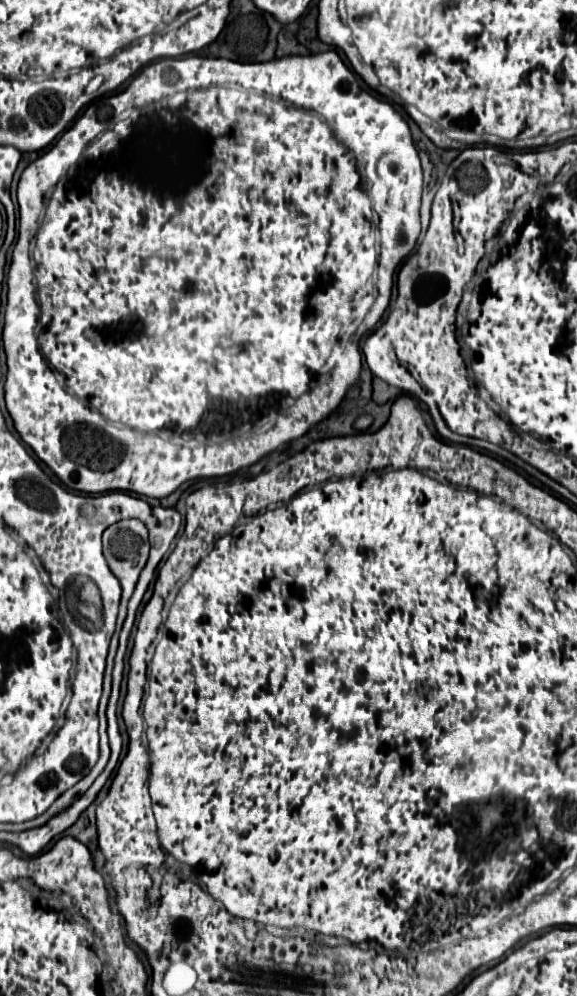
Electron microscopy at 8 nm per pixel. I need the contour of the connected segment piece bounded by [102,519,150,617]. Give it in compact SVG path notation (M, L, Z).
M122 519L114 525L110 525L104 535L102 535L102 545L104 545L104 557L108 561L110 571L120 579L122 585L122 601L120 601L120 613L118 617L126 617L126 603L136 587L138 575L144 569L148 561L148 551L150 551L150 541L148 541L148 529L140 519Z

